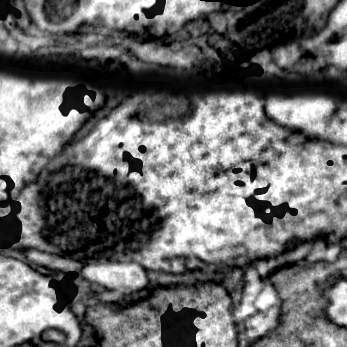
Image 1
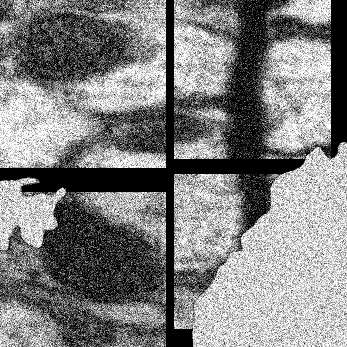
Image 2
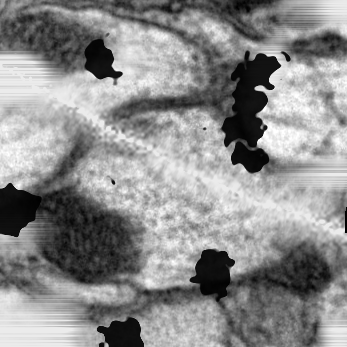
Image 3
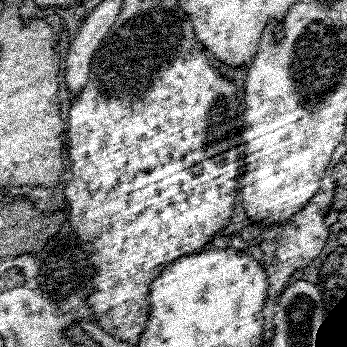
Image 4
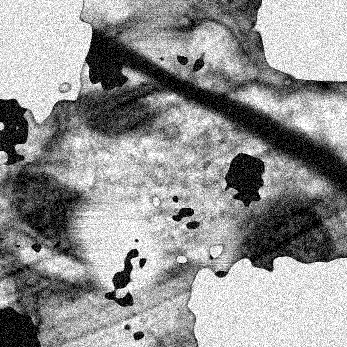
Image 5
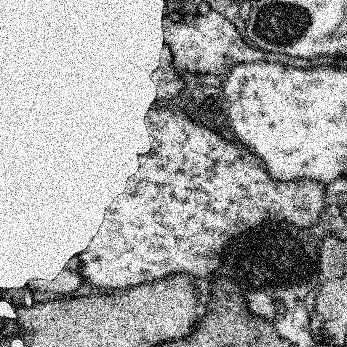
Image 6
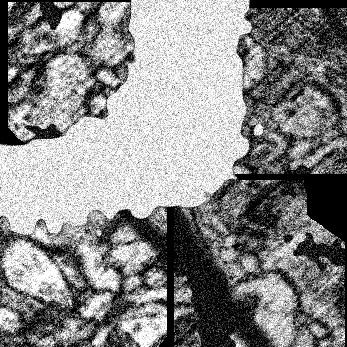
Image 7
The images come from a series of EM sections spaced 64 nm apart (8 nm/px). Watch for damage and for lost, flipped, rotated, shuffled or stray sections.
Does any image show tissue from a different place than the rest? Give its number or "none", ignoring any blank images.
7

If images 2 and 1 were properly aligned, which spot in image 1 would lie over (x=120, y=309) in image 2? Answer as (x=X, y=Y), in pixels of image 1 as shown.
(x=95, y=269)

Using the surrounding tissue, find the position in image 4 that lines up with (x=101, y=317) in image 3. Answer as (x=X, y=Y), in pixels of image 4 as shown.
(x=53, y=68)

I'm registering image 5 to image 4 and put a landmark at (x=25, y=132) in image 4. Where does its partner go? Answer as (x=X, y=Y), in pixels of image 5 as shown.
(x=163, y=318)

